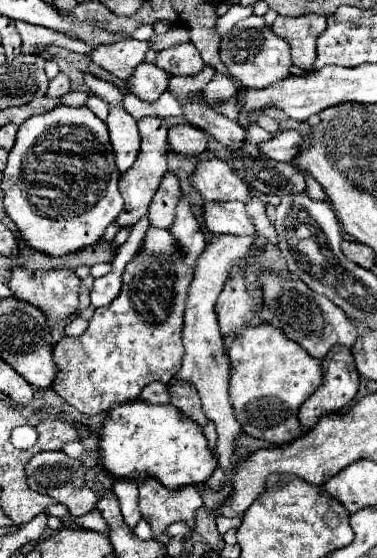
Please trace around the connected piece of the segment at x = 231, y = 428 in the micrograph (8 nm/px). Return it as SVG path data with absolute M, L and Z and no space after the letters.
M214 234L206 242L206 248L202 256L196 260L194 266L194 280L188 290L188 300L186 300L186 316L184 316L184 328L182 328L182 340L186 348L186 356L182 362L180 372L176 374L178 380L188 380L196 386L202 408L206 416L216 424L218 432L218 462L220 466L230 474L236 466L234 460L234 444L236 438L242 434L242 428L238 426L234 418L234 408L230 406L230 396L228 396L228 380L230 380L230 366L228 366L228 356L220 338L220 328L218 328L218 318L214 314L214 302L218 300L222 288L226 286L226 280L230 278L232 266L236 266L250 250L254 244L256 236L232 236L232 234Z

